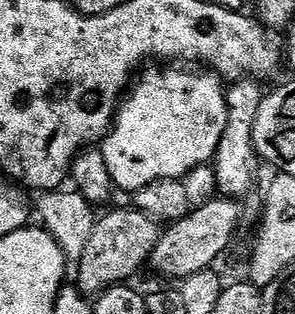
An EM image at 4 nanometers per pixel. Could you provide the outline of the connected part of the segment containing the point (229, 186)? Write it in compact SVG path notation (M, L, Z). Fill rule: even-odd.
M244 77L236 80L227 91L227 117L225 133L221 137L221 145L213 160L215 167L215 181L218 191L224 198L240 200L247 196L255 187L255 179L259 175L261 160L256 153L252 141L252 129L256 124L257 110L265 94L262 84L253 78Z

